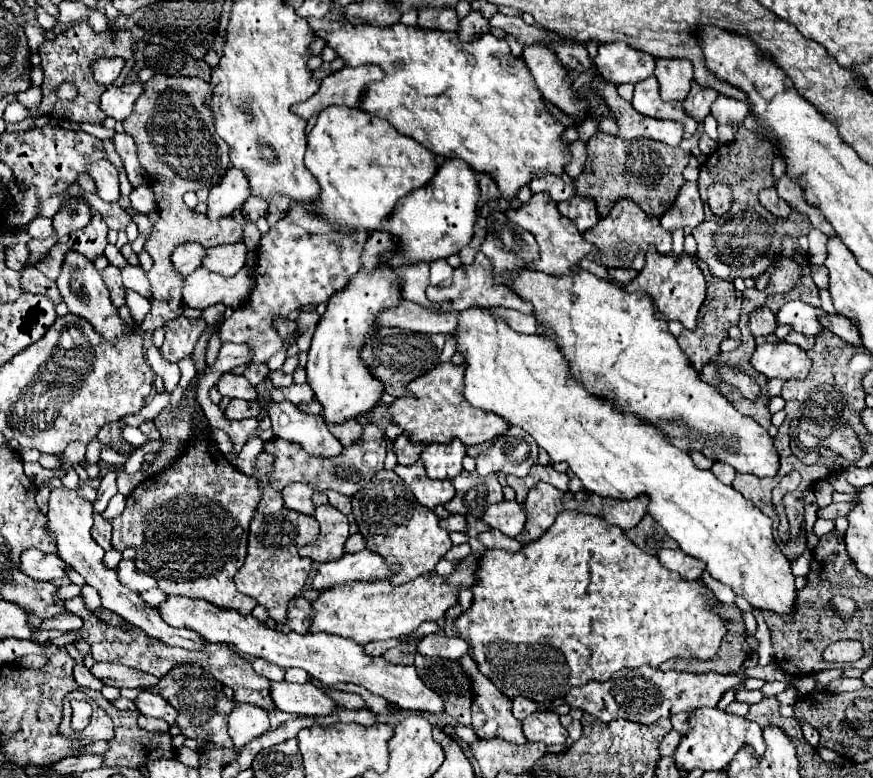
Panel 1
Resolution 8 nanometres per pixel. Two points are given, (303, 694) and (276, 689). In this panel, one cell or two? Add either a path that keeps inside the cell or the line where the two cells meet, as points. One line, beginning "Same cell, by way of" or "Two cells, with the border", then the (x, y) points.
Same cell, by way of (289, 694)

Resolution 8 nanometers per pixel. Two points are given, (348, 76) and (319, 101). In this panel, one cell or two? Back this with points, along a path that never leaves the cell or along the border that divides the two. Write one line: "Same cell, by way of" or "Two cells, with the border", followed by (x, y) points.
Same cell, by way of (333, 85)

